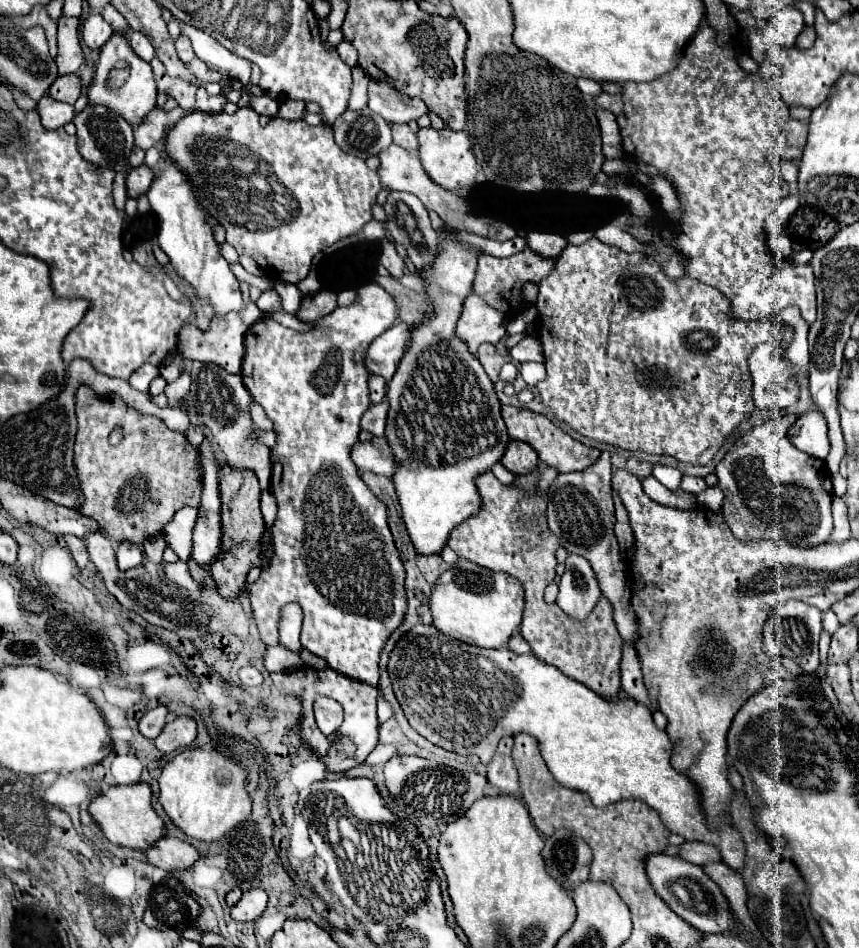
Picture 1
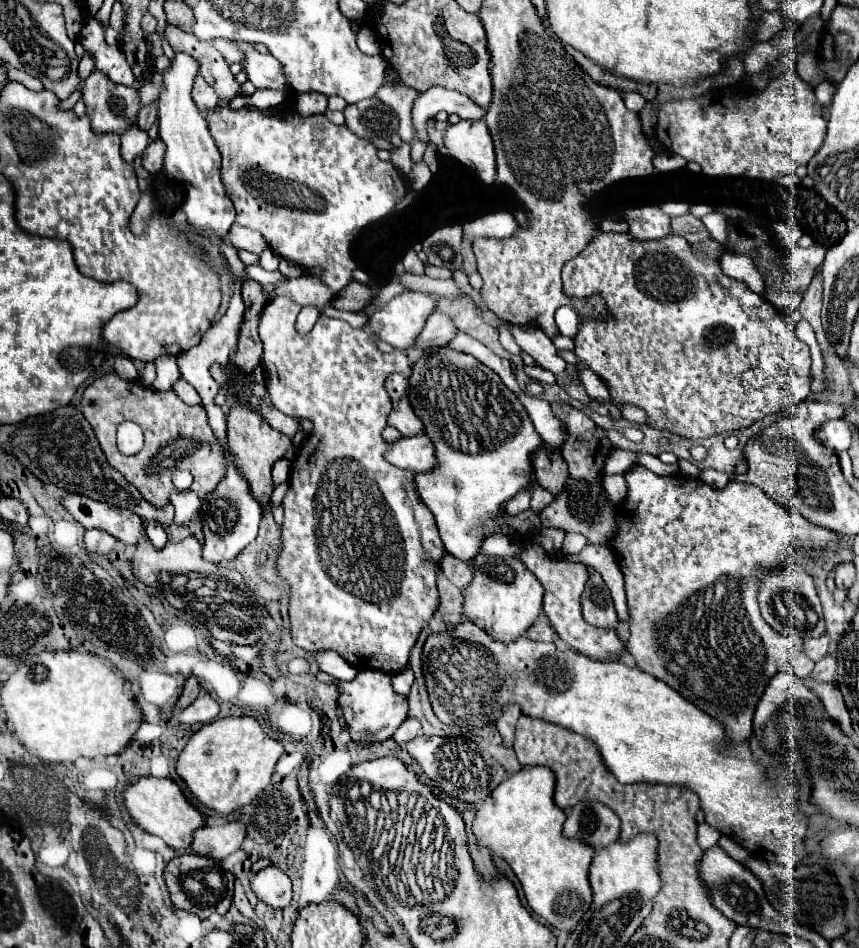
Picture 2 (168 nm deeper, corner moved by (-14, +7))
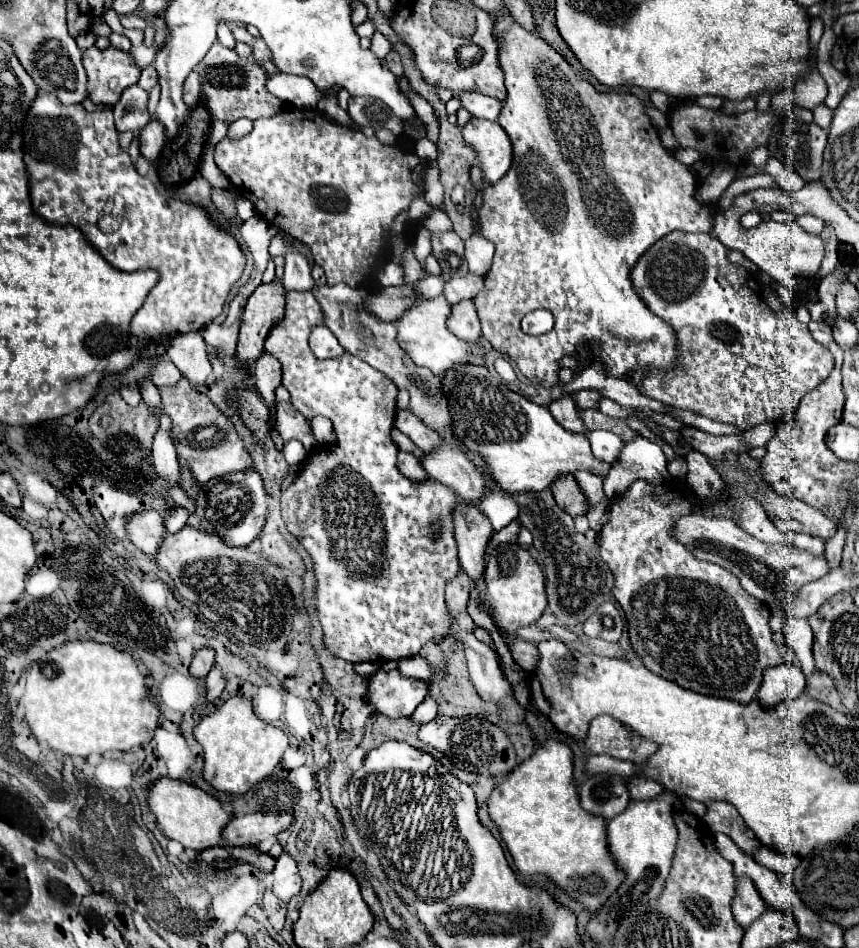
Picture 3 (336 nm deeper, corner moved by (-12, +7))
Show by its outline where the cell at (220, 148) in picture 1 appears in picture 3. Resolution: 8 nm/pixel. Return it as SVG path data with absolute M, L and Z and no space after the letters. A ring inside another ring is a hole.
M287 110L283 114L277 114L273 118L259 118L255 120L255 128L241 140L229 140L229 138L223 138L217 148L215 148L215 164L219 166L219 170L231 180L231 184L237 188L237 192L245 198L249 198L257 210L257 214L269 222L273 222L275 226L283 228L287 234L291 234L295 240L303 242L305 246L311 248L311 254L313 254L313 262L317 266L323 268L325 272L325 278L327 278L327 284L347 284L347 286L353 286L353 288L361 288L365 286L365 282L371 278L371 274L375 272L375 262L377 262L377 256L381 254L381 250L385 250L387 246L387 236L389 236L389 228L393 224L393 220L401 214L401 212L407 212L411 202L419 196L423 196L425 192L425 172L427 172L427 162L421 160L415 152L403 152L399 150L397 146L387 146L387 144L381 144L375 136L367 138L363 136L361 132L357 130L351 130L349 126L343 126L343 124L337 124L333 122L331 118L327 118L323 112L319 110Z

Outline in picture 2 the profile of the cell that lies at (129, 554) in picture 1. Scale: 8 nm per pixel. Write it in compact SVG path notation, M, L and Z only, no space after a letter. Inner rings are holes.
M145 522L145 534L147 534L147 538L151 540L151 544L153 544L157 550L167 544L165 528L159 526L159 522Z

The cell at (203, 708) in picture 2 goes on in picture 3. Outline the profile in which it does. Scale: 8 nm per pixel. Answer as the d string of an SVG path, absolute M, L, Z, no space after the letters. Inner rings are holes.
M211 668L211 672L207 674L207 678L205 678L205 684L207 684L207 700L209 702L213 702L215 698L219 698L221 696L221 692L223 692L223 688L225 688L225 676L223 676L223 670L221 668Z

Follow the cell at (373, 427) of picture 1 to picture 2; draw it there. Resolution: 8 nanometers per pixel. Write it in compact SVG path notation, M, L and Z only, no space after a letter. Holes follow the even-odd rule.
M405 396L401 400L397 400L397 402L393 402L393 410L391 410L389 418L387 418L387 424L397 428L403 436L423 432L423 426L419 424L419 418L415 418L415 412L411 410L411 404L407 402Z

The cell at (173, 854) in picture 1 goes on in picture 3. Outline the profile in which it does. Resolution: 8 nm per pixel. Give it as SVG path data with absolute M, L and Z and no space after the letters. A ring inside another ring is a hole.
M287 812L281 814L245 814L235 816L223 830L225 846L257 846L261 840L273 838L279 832L287 830L293 822L293 816Z

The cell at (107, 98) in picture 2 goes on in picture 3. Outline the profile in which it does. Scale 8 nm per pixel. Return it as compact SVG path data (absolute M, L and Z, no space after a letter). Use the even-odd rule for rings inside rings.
M91 46L83 52L83 66L89 74L89 94L93 102L115 104L125 88L137 84L141 68L129 52L113 46L99 50Z

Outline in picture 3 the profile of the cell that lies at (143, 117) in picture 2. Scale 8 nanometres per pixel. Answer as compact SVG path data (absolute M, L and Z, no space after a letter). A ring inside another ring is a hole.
M153 64L145 66L145 70L141 72L141 78L139 78L139 86L143 86L147 92L151 92L151 88L157 84L159 76L157 76L157 70Z

